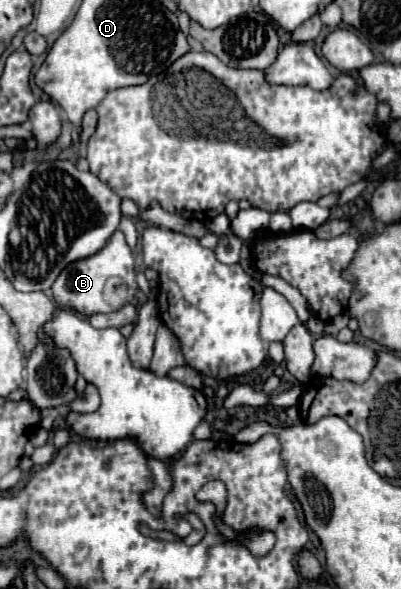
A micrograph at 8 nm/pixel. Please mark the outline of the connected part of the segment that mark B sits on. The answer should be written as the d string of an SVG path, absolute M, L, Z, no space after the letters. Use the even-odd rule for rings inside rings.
M114 231L114 235L108 239L108 243L98 253L64 267L64 271L58 275L58 279L52 285L52 293L54 293L58 307L74 309L86 317L94 315L94 313L110 313L110 311L114 311L114 305L108 303L108 299L106 299L108 295L104 293L104 287L106 287L108 279L122 277L126 273L134 273L134 255L124 239L124 233Z

